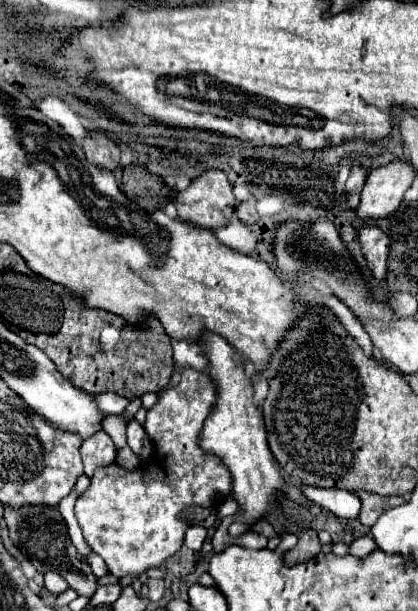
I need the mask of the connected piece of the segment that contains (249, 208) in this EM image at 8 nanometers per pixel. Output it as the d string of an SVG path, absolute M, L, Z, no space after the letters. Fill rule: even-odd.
M248 197L246 201L238 203L236 205L236 217L244 223L256 223L260 217L256 213L256 199L254 197Z

